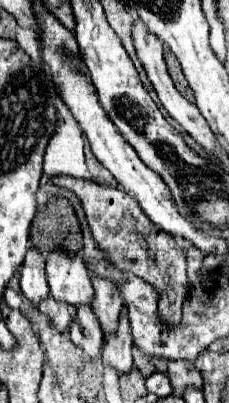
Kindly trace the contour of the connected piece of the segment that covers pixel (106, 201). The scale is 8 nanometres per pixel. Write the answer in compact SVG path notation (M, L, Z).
M56 176L54 184L68 188L82 200L94 240L100 244L102 250L108 252L110 262L122 272L136 274L150 282L160 292L158 312L162 320L166 320L168 326L178 324L182 316L182 302L188 294L188 278L184 252L176 246L174 238L168 238L170 234L158 230L136 204L136 200L130 194L120 192L118 188L104 188L96 182L86 182L74 176Z

